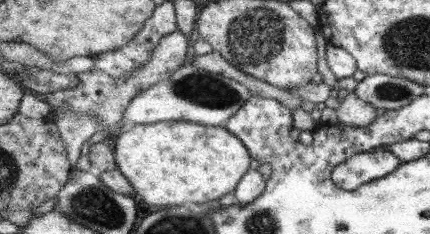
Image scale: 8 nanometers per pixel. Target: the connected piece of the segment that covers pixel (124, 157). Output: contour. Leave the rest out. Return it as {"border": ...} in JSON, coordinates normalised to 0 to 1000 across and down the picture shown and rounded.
{"border":[[[391,517],[358,530],[305,534],[270,590],[267,684],[277,722],[312,791],[319,833],[353,880],[409,872],[423,880],[433,863],[507,863],[523,829],[547,825],[567,752],[586,718],[581,641],[567,607],[530,560],[528,547],[479,538],[456,521]]]}

